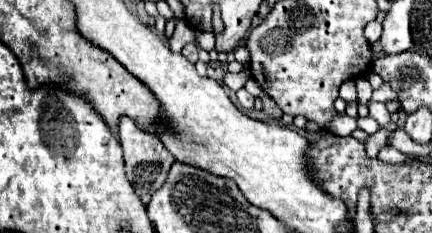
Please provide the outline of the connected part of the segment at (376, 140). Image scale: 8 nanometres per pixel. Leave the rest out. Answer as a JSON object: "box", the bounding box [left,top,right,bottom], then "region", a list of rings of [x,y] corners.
{"box":[366,121,398,157],"region":[[[392,121],[390,125],[380,127],[378,133],[370,135],[370,137],[366,139],[366,153],[368,153],[368,157],[376,157],[378,151],[380,151],[384,145],[388,145],[388,137],[390,137],[390,133],[396,131],[396,129],[398,129],[398,123]]]}

